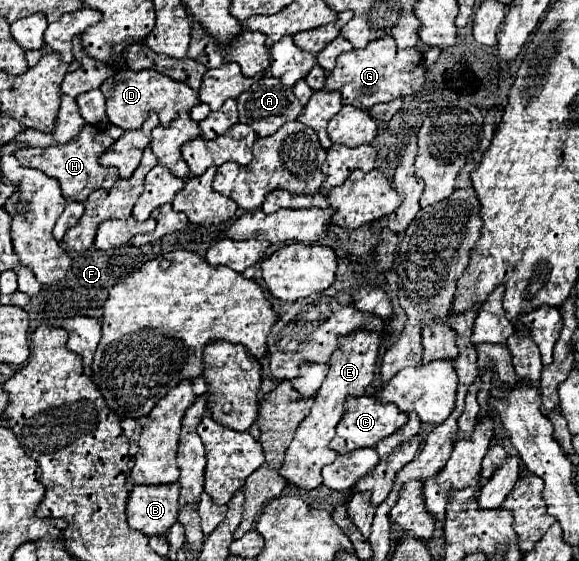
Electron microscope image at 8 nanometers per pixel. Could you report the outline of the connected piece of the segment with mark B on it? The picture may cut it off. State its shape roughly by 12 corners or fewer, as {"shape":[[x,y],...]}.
{"shape":[[179,483],[135,485],[131,529],[165,535],[177,521]]}

